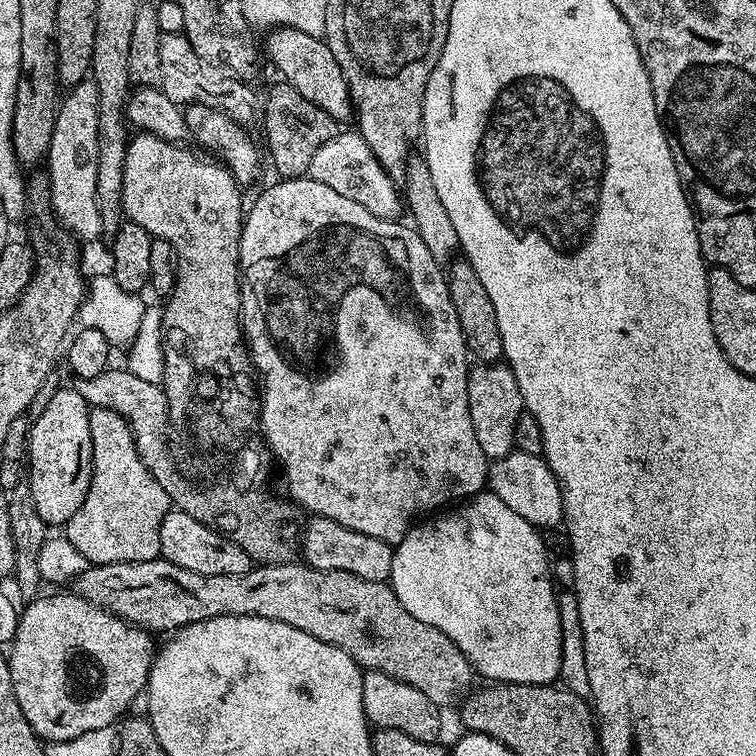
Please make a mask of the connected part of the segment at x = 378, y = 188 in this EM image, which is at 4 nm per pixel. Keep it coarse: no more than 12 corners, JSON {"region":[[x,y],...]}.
{"region":[[355,130],[314,150],[307,175],[396,220],[397,183]]}

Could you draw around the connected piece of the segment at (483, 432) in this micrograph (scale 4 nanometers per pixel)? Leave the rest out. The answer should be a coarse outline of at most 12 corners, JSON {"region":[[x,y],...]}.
{"region":[[504,362],[468,370],[470,422],[489,461],[514,451],[525,412]]}

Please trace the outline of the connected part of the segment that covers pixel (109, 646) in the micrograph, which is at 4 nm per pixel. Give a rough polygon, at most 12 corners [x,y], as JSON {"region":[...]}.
{"region":[[71,591],[23,605],[6,653],[44,742],[112,728],[153,637]]}

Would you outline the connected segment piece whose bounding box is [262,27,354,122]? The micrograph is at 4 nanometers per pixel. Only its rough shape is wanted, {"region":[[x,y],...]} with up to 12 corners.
{"region":[[271,29],[271,62],[337,122],[353,117],[348,83],[323,37]]}

